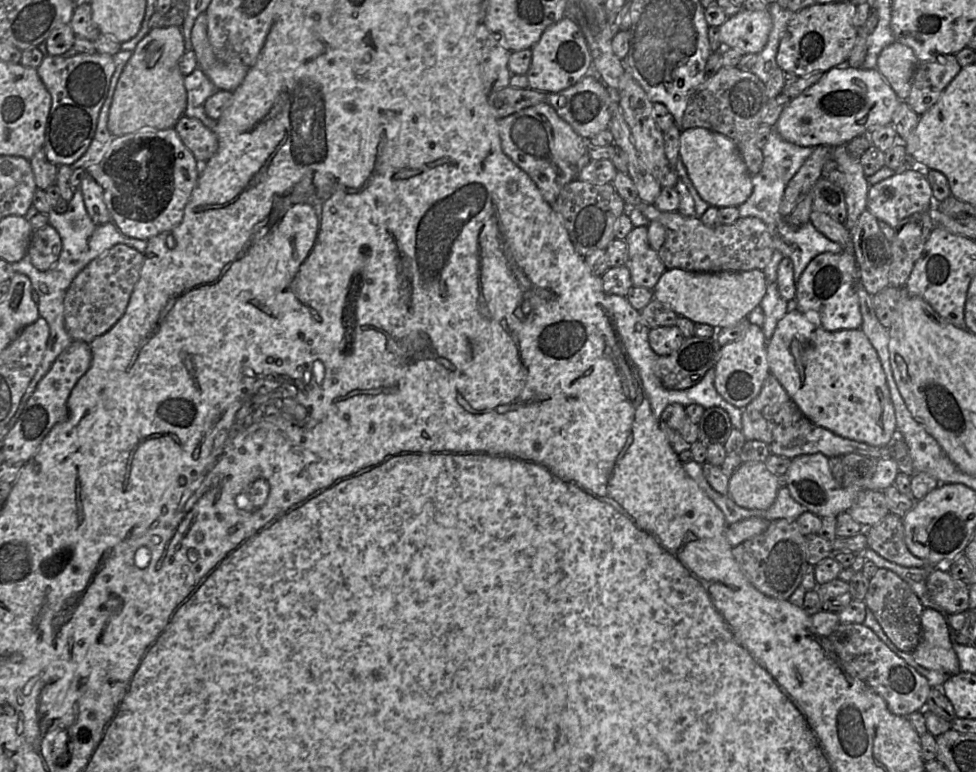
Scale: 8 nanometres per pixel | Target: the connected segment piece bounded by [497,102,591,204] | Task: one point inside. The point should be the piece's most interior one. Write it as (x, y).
(536, 139)

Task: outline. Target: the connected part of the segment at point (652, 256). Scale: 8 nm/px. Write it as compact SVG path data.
M648 226L633 227L624 239L628 246L626 267L630 271L633 286L653 290L666 267L648 240Z

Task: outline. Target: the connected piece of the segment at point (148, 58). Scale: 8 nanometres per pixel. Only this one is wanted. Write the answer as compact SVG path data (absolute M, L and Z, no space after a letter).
M180 27L151 29L137 44L115 88L108 115L108 130L114 137L138 130L165 130L175 126L187 105L184 75L179 62L185 53Z

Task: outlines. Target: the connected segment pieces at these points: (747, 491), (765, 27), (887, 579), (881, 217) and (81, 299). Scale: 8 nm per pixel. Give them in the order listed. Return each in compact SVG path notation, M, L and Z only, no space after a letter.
M743 462L729 479L728 495L740 507L750 510L768 509L780 488L780 476L772 473L764 462Z
M742 8L719 26L724 49L737 49L744 54L758 54L765 47L772 29L769 10L750 11Z
M878 568L869 579L864 603L893 645L903 652L912 653L921 639L921 614L924 606L910 586L891 570Z
M915 164L906 166L902 171L896 171L891 177L869 186L867 210L878 221L884 221L893 228L896 228L904 218L919 212L933 210L933 207L932 189L925 176L925 171Z
M116 244L93 259L71 282L64 298L65 329L72 341L90 344L124 314L143 266L144 253Z

